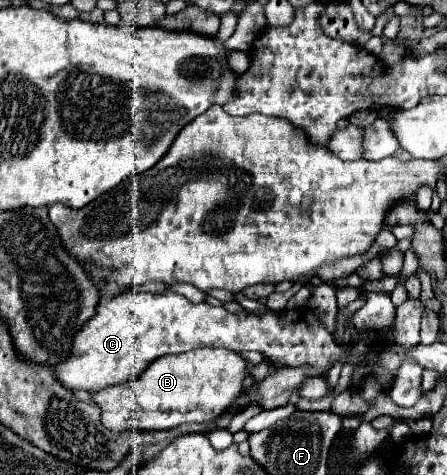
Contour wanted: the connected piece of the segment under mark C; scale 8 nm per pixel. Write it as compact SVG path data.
M127 291L119 293L117 297L101 297L95 317L91 317L91 321L87 321L87 325L75 333L75 341L71 343L71 357L55 367L55 377L65 389L97 393L109 385L135 379L151 361L163 355L177 355L203 347L231 349L235 353L259 351L281 367L311 365L313 377L323 375L335 361L353 361L353 387L357 387L361 379L369 375L377 377L383 389L389 389L395 379L387 371L379 369L379 347L371 347L365 355L355 355L355 349L347 351L335 345L333 335L321 325L309 307L263 315L233 315L225 307L211 307L207 303L193 305L175 291Z

